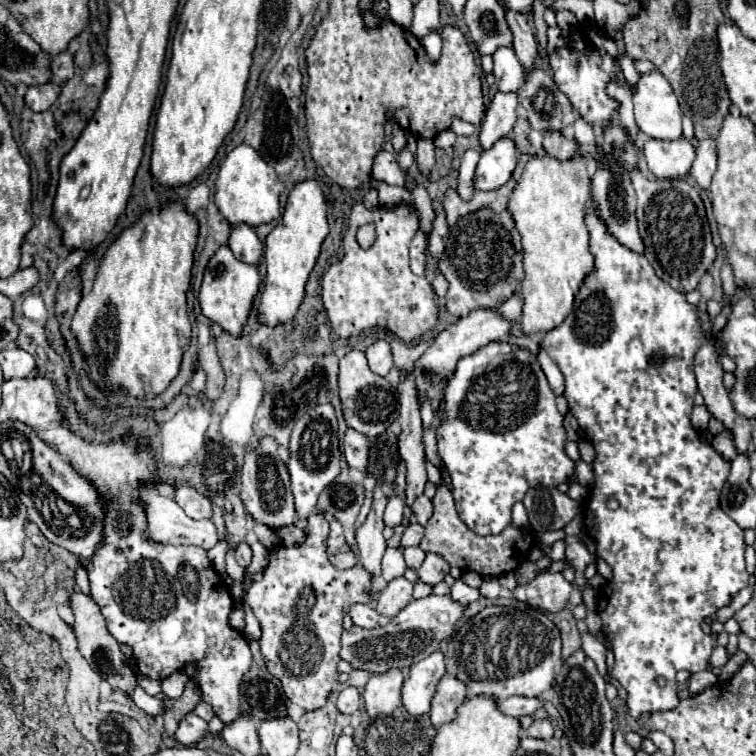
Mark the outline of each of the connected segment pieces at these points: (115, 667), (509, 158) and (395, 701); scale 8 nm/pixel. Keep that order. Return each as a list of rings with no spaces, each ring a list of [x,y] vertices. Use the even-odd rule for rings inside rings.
[[[80,591],[72,593],[70,599],[72,599],[72,613],[74,613],[74,619],[76,619],[74,625],[72,625],[72,629],[74,629],[76,637],[78,637],[78,649],[80,649],[80,653],[84,655],[84,659],[90,663],[90,667],[102,679],[106,679],[114,689],[122,689],[124,693],[130,695],[136,689],[136,685],[138,685],[136,683],[136,675],[128,667],[126,657],[120,651],[120,643],[108,633],[106,621],[104,621],[104,617],[100,613],[100,607],[96,605],[96,601],[90,595],[84,595]]]
[[[502,137],[494,143],[492,149],[484,151],[476,175],[474,175],[474,189],[480,191],[492,191],[502,187],[516,167],[516,145],[510,137]]]
[[[390,669],[382,675],[372,675],[364,691],[364,711],[370,717],[390,715],[400,705],[402,681],[404,677],[400,669]]]

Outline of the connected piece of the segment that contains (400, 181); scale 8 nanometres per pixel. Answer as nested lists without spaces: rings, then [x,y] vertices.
[[[384,149],[374,159],[372,177],[374,179],[380,179],[380,181],[386,181],[388,185],[406,187],[406,173],[396,163],[396,155],[392,155],[392,153],[384,151]]]

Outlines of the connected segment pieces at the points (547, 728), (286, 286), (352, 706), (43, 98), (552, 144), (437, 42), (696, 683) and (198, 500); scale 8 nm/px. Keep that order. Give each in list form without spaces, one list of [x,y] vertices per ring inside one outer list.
[[[536,719],[536,721],[532,721],[532,725],[526,731],[526,735],[536,737],[536,739],[550,739],[554,735],[552,721],[550,719]]]
[[[316,181],[298,183],[286,201],[284,215],[280,223],[266,237],[266,279],[258,303],[258,321],[268,327],[276,327],[292,321],[302,299],[304,285],[308,275],[318,259],[320,245],[328,235],[328,215],[326,215],[326,199]]]
[[[346,687],[338,695],[338,711],[344,715],[352,715],[360,709],[360,693],[356,687]]]
[[[52,83],[30,87],[26,91],[26,95],[24,95],[24,103],[32,111],[48,111],[54,105],[58,93],[60,93],[60,87],[58,85],[52,85]]]
[[[544,133],[544,151],[560,161],[568,161],[576,155],[576,141],[564,133]]]
[[[434,31],[434,33],[426,35],[426,37],[422,37],[420,41],[422,41],[422,45],[424,45],[424,49],[426,49],[428,57],[430,57],[430,61],[436,63],[440,59],[440,53],[442,53],[442,39],[440,39],[440,35]]]
[[[712,671],[694,673],[694,675],[690,677],[690,685],[688,685],[688,691],[690,691],[692,695],[696,695],[696,693],[704,691],[708,685],[716,685],[716,681],[718,681],[718,677],[716,677]]]
[[[184,485],[176,489],[176,503],[184,509],[186,515],[190,515],[192,519],[204,519],[204,517],[212,517],[212,505],[210,499],[200,495],[194,487]]]

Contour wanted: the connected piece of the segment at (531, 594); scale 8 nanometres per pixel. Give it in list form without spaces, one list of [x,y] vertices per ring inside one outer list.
[[[540,573],[530,583],[518,585],[514,589],[514,597],[518,601],[528,603],[530,607],[558,613],[566,607],[570,591],[572,591],[572,583],[566,581],[562,573]]]

